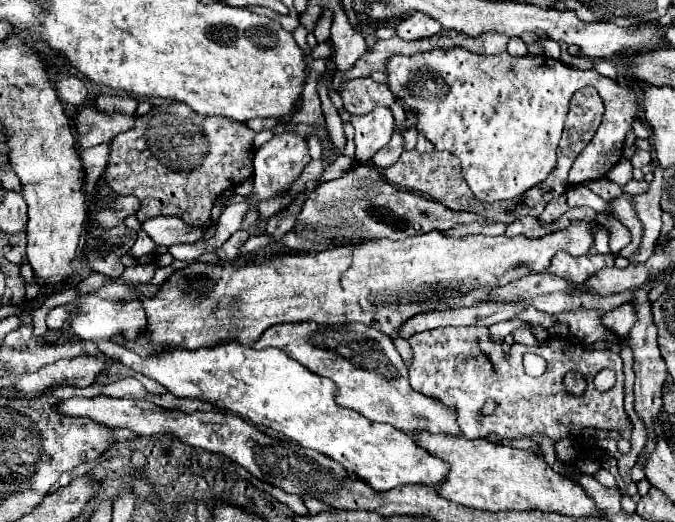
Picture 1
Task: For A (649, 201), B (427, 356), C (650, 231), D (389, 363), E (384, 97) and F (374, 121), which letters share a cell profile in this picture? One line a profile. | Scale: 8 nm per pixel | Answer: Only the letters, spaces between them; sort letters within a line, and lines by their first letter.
A C
B
D
E
F

